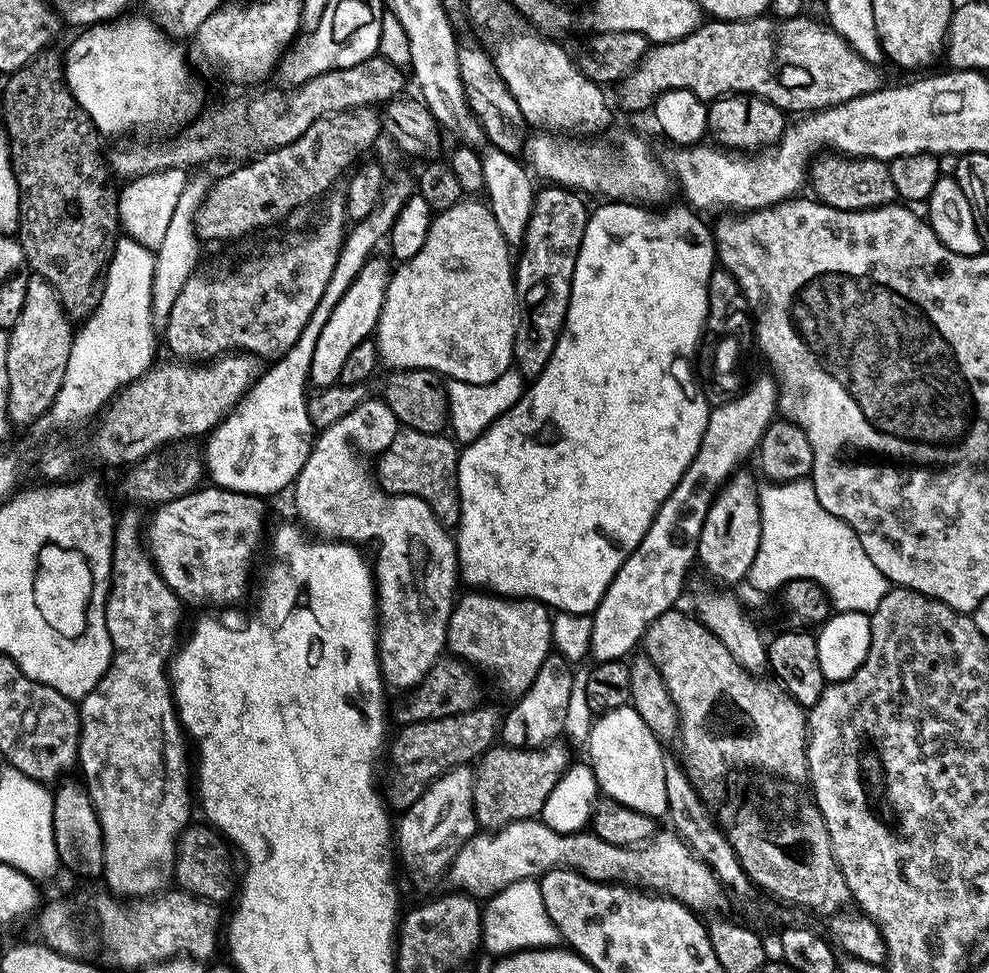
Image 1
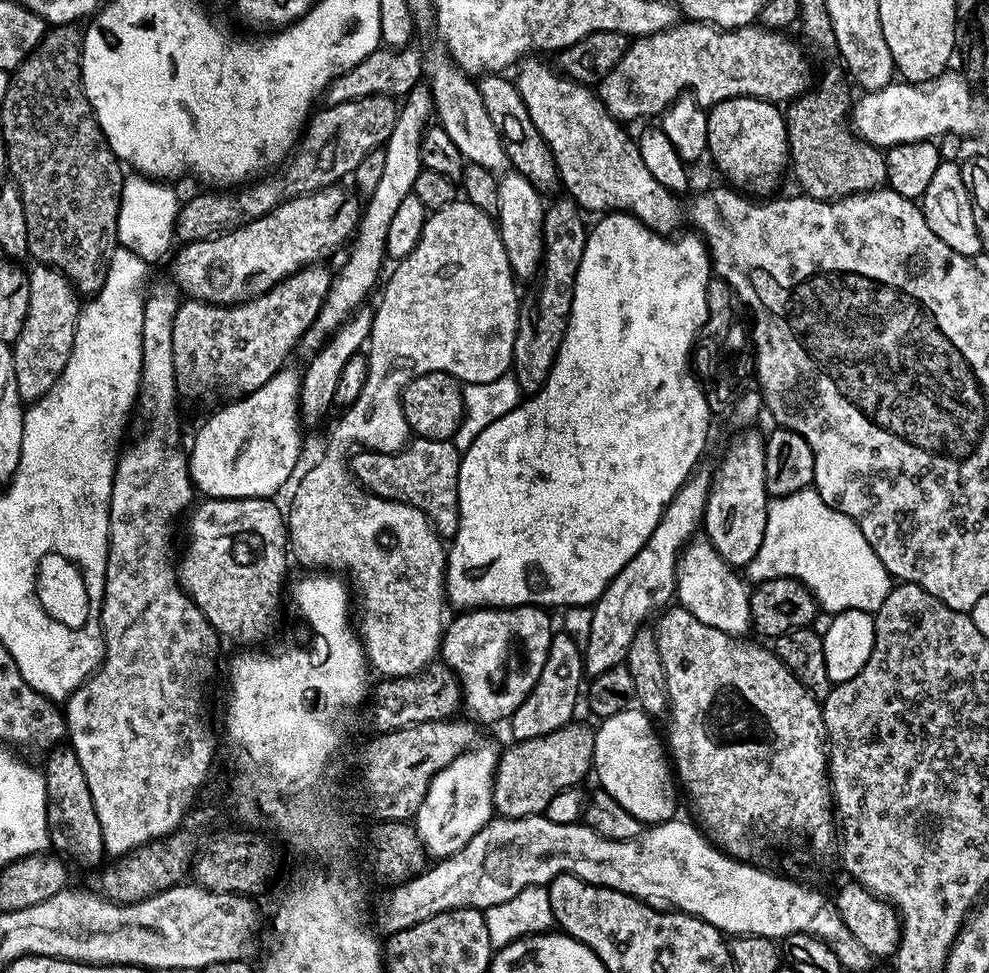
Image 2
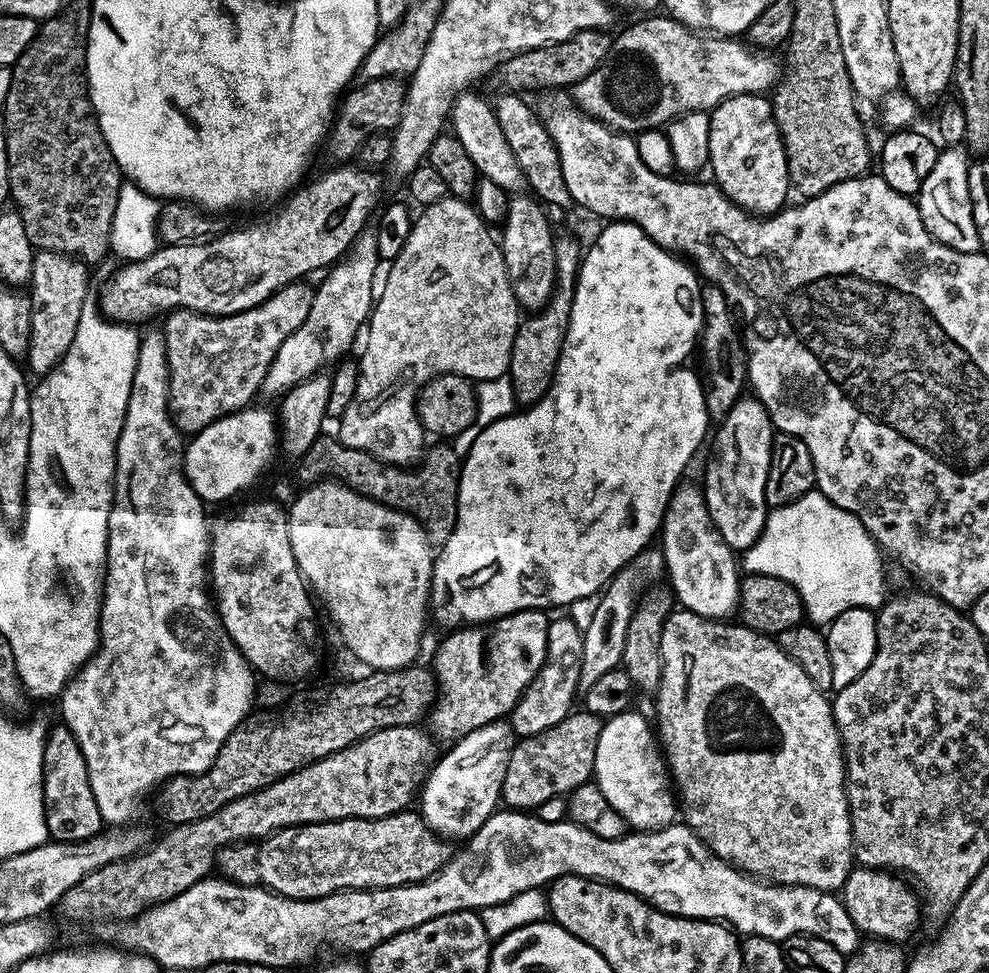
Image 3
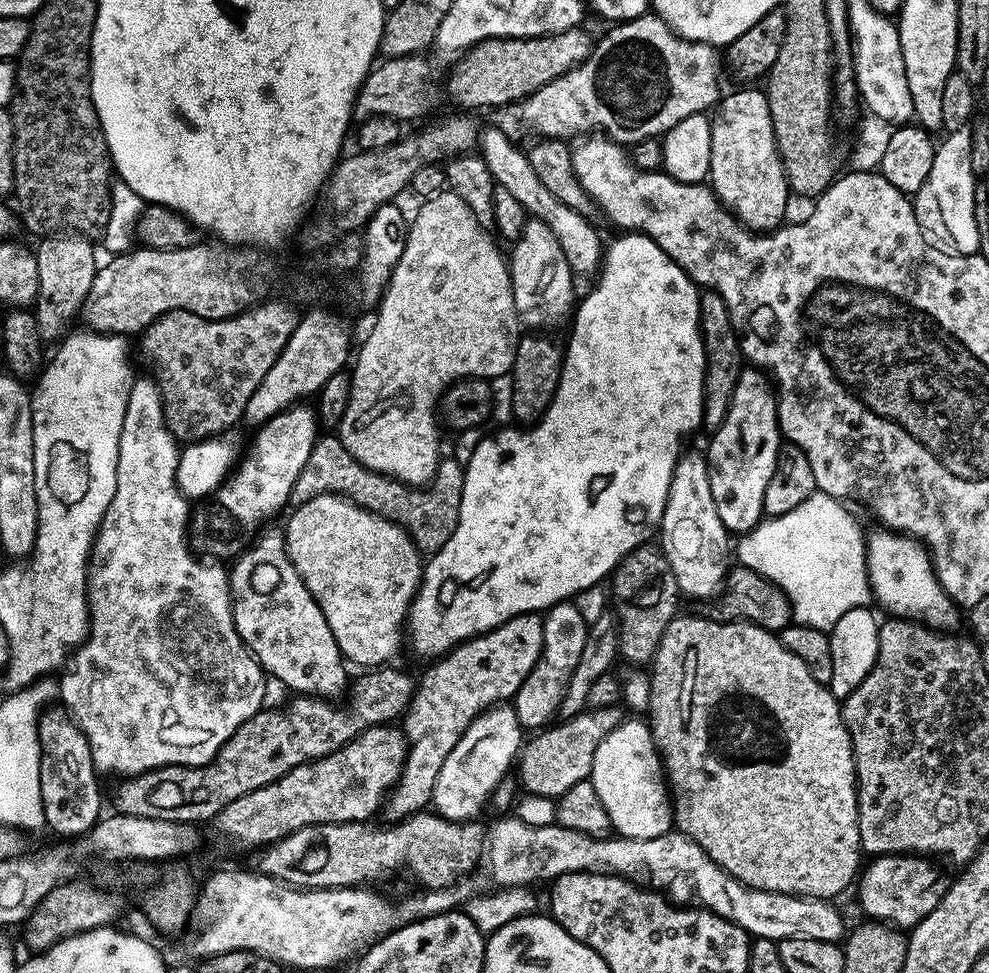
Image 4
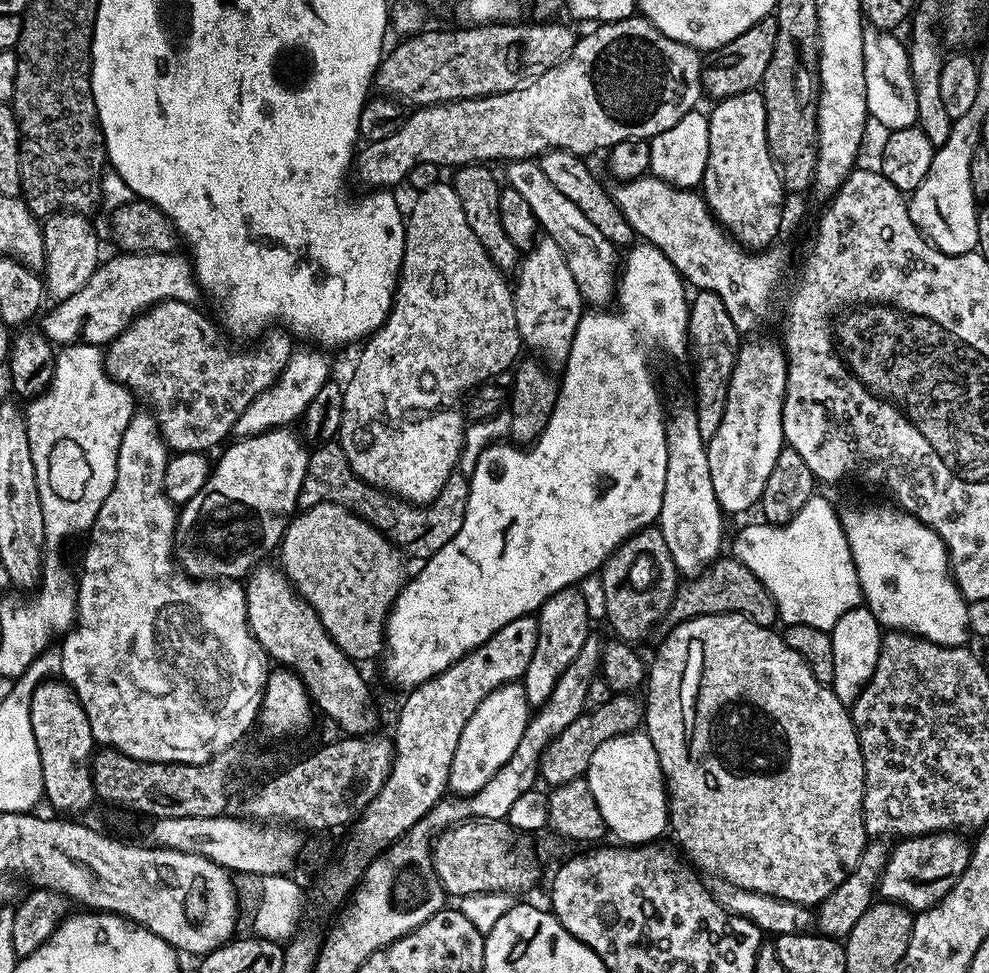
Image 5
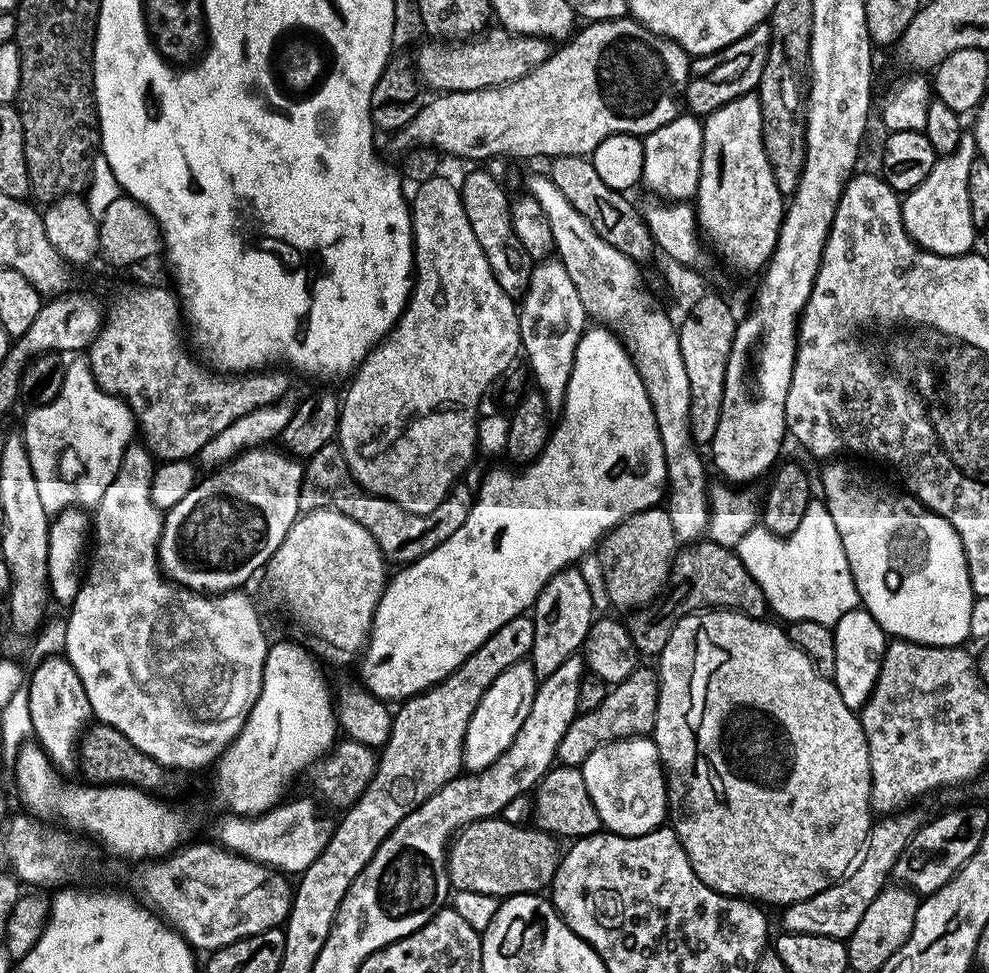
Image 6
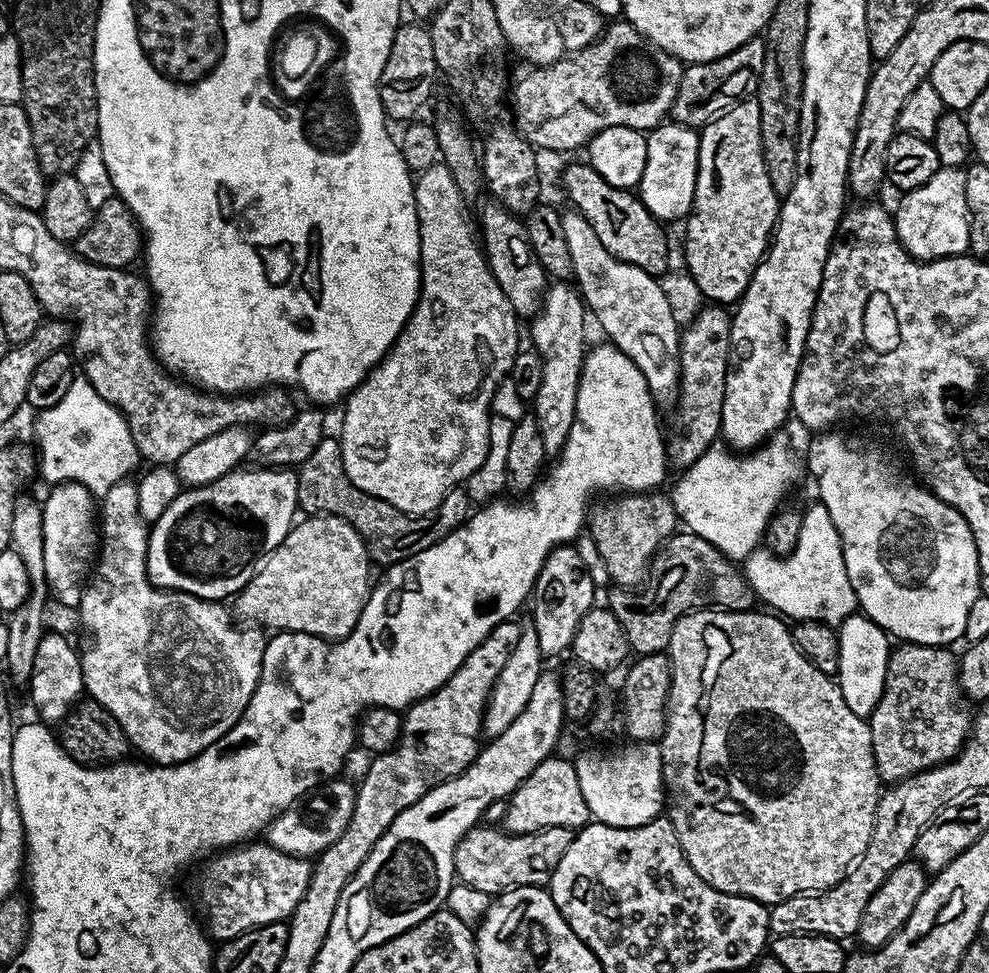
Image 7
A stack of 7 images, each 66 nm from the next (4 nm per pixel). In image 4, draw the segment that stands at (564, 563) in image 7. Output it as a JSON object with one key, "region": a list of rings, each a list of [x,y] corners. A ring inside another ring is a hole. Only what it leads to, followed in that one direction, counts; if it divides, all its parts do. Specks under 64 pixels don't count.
{"region":[[[574,602],[556,604],[543,613],[542,619],[542,650],[538,654],[538,662],[534,662],[534,670],[526,674],[514,697],[518,722],[524,730],[540,730],[557,719],[566,686],[574,674],[574,666],[578,666],[578,658],[582,658],[582,646],[586,646],[589,625]]]}

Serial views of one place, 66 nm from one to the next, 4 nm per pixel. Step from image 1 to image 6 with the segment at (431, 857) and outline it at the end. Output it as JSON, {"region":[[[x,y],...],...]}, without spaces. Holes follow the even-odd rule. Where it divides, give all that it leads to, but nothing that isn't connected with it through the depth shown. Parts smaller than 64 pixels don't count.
{"region":[[[527,659],[502,670],[502,674],[490,682],[466,726],[463,767],[469,773],[489,768],[512,745],[518,730],[522,730],[522,722],[526,722],[526,714],[530,714],[530,706],[534,706],[537,683],[537,674]]]}

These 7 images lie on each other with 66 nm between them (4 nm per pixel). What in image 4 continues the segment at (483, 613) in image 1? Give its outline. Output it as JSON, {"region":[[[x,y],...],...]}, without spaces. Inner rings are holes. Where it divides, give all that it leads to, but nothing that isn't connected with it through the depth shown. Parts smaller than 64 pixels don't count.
{"region":[[[523,612],[520,616],[510,618],[506,623],[499,624],[496,628],[491,628],[489,632],[482,632],[478,636],[472,637],[471,640],[466,640],[462,644],[457,644],[450,652],[445,652],[439,657],[424,672],[424,677],[419,677],[416,692],[412,695],[412,701],[408,703],[408,710],[402,717],[402,727],[404,735],[408,737],[408,757],[404,763],[402,774],[398,778],[398,782],[394,785],[391,792],[388,793],[383,805],[382,816],[385,821],[395,822],[404,820],[408,816],[413,816],[415,812],[423,812],[431,805],[432,795],[434,794],[434,782],[438,782],[438,770],[442,770],[442,762],[446,762],[446,754],[450,754],[450,750],[454,750],[454,746],[458,746],[458,738],[462,738],[462,734],[466,734],[466,730],[470,726],[470,722],[474,722],[474,718],[478,718],[481,712],[491,708],[501,702],[508,702],[515,697],[518,686],[522,686],[522,682],[526,678],[526,674],[530,674],[530,670],[534,670],[534,662],[538,662],[538,654],[542,650],[542,626],[543,619],[537,613]]]}

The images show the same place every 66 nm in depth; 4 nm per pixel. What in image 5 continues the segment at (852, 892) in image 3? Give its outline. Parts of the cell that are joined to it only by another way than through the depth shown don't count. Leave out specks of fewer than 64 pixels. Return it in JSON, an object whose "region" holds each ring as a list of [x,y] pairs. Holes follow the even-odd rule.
{"region":[[[959,831],[951,832],[929,832],[926,836],[913,836],[899,841],[897,848],[893,847],[888,853],[888,861],[880,875],[878,892],[883,899],[889,900],[892,904],[900,904],[903,908],[919,914],[925,912],[927,908],[932,908],[962,878],[962,874],[968,868],[968,863],[972,857],[972,848],[963,840]]]}

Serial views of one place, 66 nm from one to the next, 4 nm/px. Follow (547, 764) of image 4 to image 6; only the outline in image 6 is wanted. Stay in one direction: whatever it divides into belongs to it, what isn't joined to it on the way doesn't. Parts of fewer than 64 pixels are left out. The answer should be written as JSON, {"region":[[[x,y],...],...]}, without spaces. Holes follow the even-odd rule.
{"region":[[[639,666],[620,684],[609,687],[606,698],[594,710],[580,712],[570,722],[562,742],[558,742],[556,759],[564,766],[579,766],[598,746],[611,740],[628,740],[631,736],[648,736],[656,721],[658,710],[659,675],[645,666]]]}

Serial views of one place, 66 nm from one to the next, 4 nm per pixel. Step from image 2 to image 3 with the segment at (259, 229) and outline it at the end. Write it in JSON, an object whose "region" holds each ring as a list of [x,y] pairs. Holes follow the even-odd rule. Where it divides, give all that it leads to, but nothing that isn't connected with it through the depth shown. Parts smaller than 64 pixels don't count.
{"region":[[[336,166],[333,172],[317,178],[313,184],[305,183],[295,189],[279,205],[280,208],[269,220],[256,220],[245,228],[225,230],[210,242],[174,246],[164,244],[157,247],[150,258],[125,263],[116,272],[116,277],[104,288],[98,308],[107,319],[117,322],[148,320],[158,312],[187,310],[202,312],[206,316],[229,316],[250,310],[266,298],[270,298],[287,284],[295,284],[308,278],[311,272],[327,270],[337,263],[351,248],[354,238],[369,227],[372,211],[380,200],[380,172],[364,166]]]}

